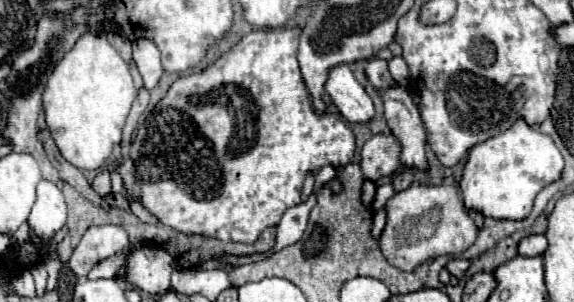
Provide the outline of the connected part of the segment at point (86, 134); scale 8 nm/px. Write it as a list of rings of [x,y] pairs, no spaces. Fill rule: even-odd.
[[[82,34],[74,48],[52,70],[42,96],[46,124],[60,154],[82,170],[102,168],[114,146],[120,144],[122,128],[134,98],[136,88],[130,70],[118,52],[108,44],[106,34]]]

